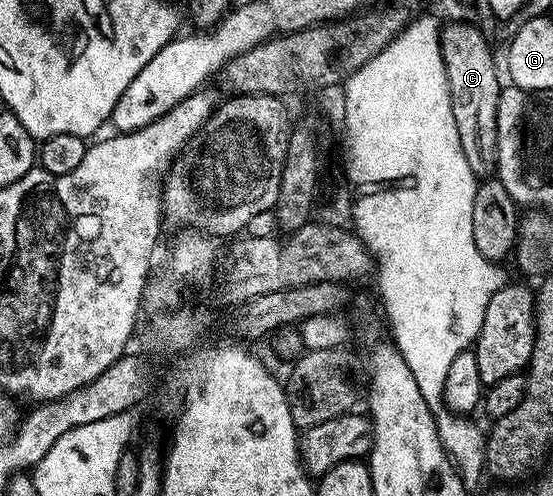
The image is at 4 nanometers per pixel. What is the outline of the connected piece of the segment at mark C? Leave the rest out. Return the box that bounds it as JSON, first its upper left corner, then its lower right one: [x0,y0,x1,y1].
[441,22,503,180]

